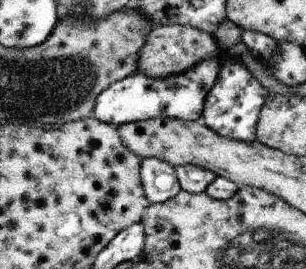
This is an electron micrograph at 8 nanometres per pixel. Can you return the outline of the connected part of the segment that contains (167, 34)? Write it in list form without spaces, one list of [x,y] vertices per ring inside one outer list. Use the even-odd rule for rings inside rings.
[[[172,24],[167,26],[158,26],[153,28],[146,35],[146,41],[140,49],[138,55],[138,73],[146,73],[152,79],[166,79],[170,75],[180,75],[188,71],[190,67],[206,61],[206,59],[216,59],[220,69],[222,65],[231,59],[231,56],[220,49],[214,35],[194,29],[190,25]]]

